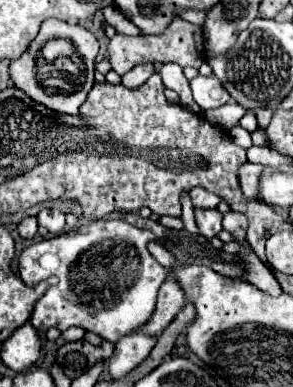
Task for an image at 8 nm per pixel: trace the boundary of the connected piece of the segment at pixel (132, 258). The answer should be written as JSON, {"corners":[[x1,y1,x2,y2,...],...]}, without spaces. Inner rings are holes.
{"corners":[[119,218,115,220,95,220,91,224,79,226,77,230,65,232,61,236,41,240,23,250,19,258,19,276,27,286,35,286,49,276,57,276,59,284,49,286,47,292,37,300,31,324,45,332,49,328,59,328,61,332,71,326,69,308,79,308,95,320,95,332,115,342,121,336,131,334,135,328,145,324,155,308,155,298,159,284,167,278,169,270,163,268,147,250,147,242,155,240,149,230,141,230,133,224,127,224],[43,254,57,256,57,262,51,264,51,270,45,270,39,260],[69,266,77,266,77,286,71,292,73,300,67,298,69,294]]}

